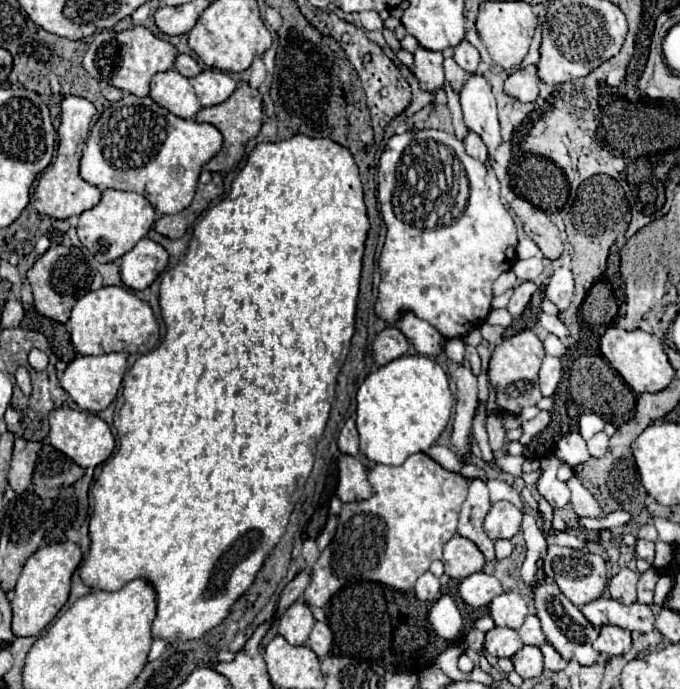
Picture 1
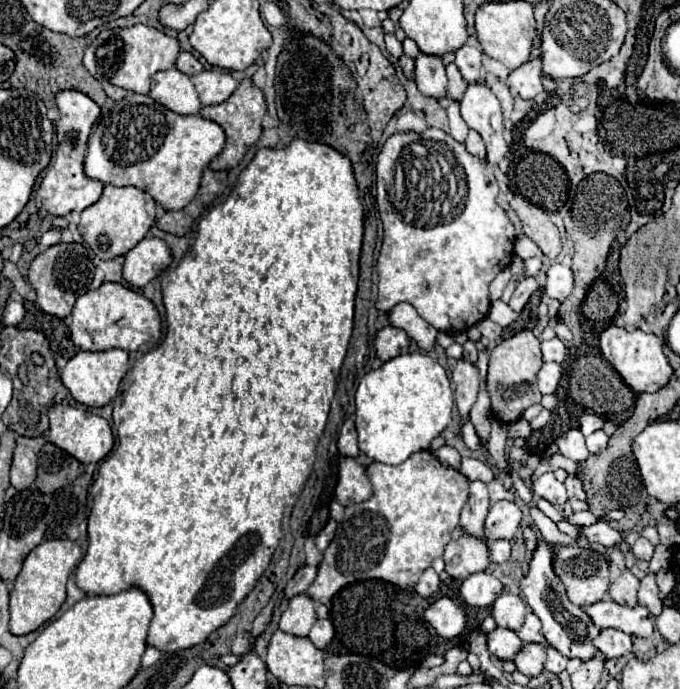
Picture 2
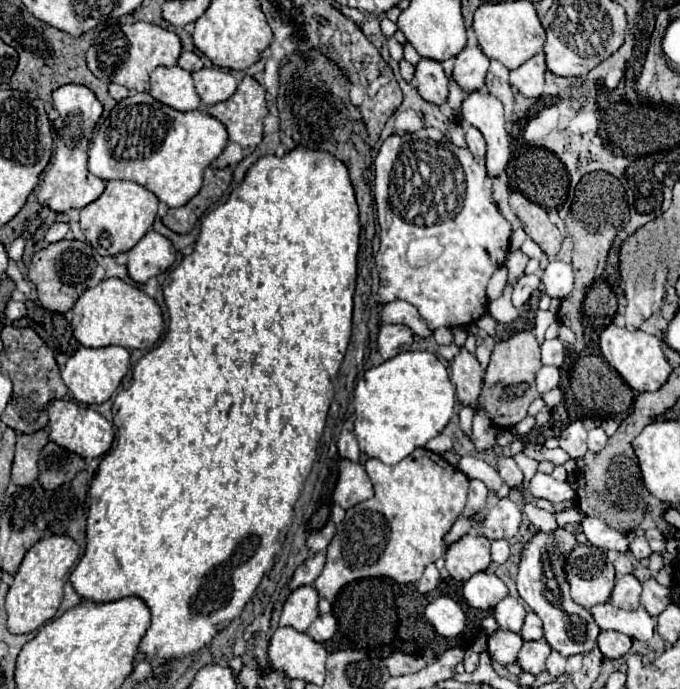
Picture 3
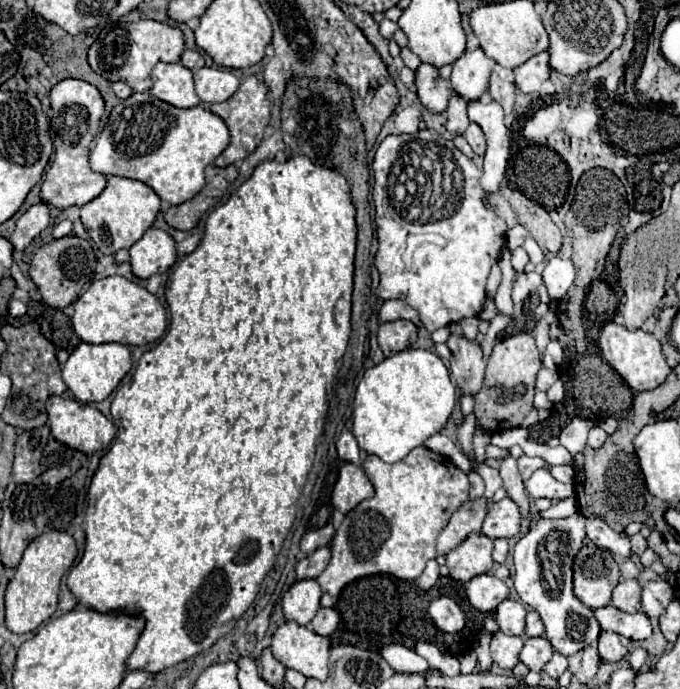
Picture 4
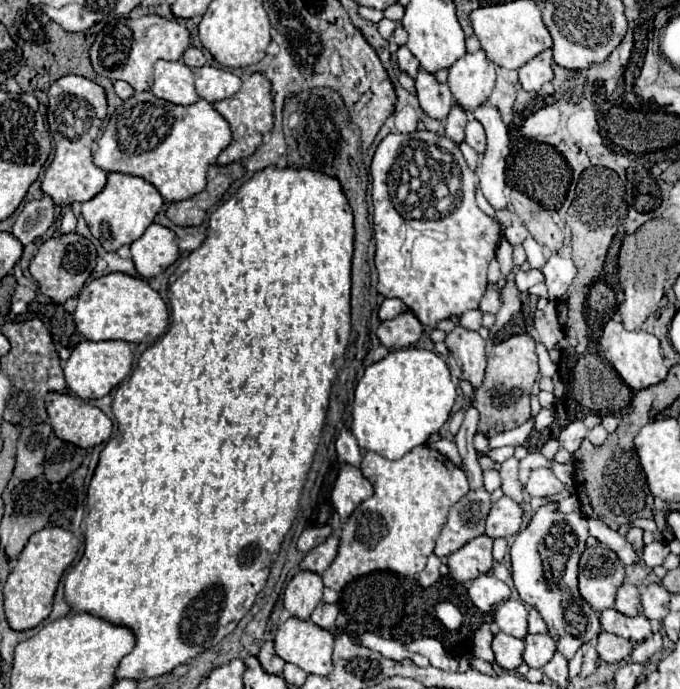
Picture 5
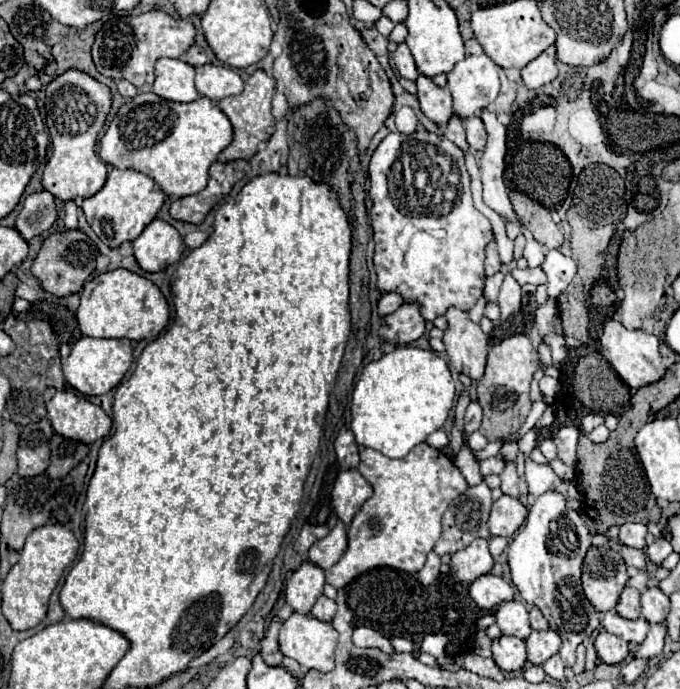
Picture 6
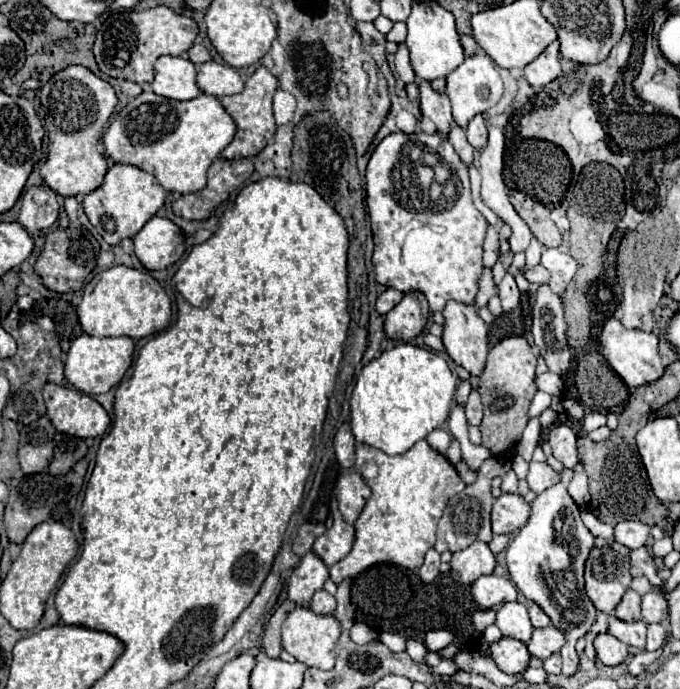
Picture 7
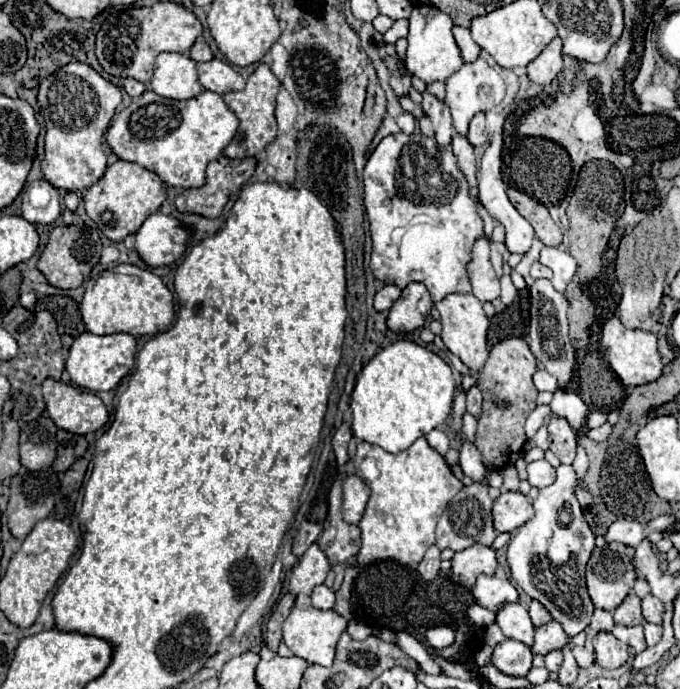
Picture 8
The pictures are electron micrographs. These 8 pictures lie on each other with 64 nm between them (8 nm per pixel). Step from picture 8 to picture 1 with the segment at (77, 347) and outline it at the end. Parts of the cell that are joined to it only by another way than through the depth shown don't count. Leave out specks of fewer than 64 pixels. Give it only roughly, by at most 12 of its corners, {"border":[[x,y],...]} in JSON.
{"border":[[126,354],[76,356],[60,386],[82,410],[116,398]]}

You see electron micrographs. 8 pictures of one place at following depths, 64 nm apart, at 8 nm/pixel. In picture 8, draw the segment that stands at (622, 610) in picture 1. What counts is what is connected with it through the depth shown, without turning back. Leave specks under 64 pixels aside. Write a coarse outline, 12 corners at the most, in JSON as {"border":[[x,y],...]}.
{"border":[[614,626],[612,634],[634,648],[646,650],[642,626]]}

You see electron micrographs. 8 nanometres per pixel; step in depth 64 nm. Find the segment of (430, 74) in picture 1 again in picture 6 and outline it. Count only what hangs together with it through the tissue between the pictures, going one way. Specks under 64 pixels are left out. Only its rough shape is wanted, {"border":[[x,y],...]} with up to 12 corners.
{"border":[[418,76],[422,112],[434,124],[454,116],[448,88]]}

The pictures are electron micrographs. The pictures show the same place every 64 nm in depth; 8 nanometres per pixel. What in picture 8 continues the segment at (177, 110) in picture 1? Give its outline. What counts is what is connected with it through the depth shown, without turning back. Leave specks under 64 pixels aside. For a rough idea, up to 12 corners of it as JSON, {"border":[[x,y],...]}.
{"border":[[180,52],[158,54],[150,88],[188,100],[204,90],[196,62]]}

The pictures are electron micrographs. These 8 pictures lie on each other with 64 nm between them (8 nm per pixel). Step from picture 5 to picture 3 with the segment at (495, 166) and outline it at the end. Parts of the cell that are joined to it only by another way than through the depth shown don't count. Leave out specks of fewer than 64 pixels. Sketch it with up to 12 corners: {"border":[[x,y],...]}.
{"border":[[488,92],[468,94],[464,120],[486,142],[486,170],[500,176],[510,160],[504,108]]}

